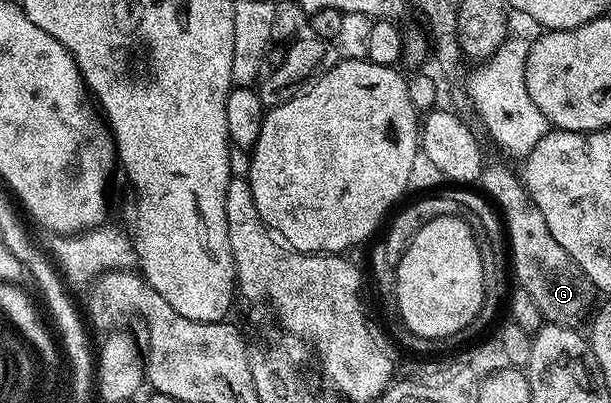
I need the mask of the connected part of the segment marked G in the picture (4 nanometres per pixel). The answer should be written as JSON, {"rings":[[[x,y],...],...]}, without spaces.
{"rings":[[[501,163],[484,165],[479,173],[478,189],[497,207],[505,227],[506,241],[511,241],[511,262],[515,265],[515,278],[518,289],[533,296],[533,304],[541,308],[544,319],[557,326],[578,327],[579,321],[591,306],[593,287],[583,274],[583,269],[553,240],[541,208],[537,208],[527,195],[520,175],[506,170]]]}

